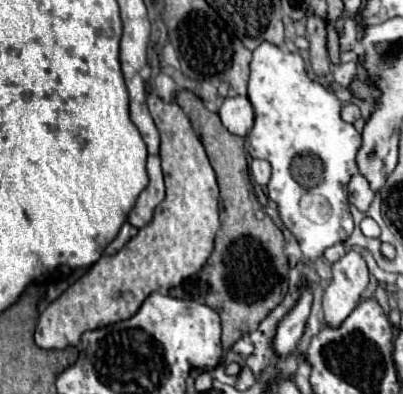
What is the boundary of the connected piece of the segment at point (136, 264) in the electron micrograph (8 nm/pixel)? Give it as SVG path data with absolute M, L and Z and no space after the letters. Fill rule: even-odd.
M150 93L148 109L160 134L159 157L166 199L154 211L152 221L142 227L126 247L116 255L102 255L80 281L68 287L46 311L42 311L34 335L36 345L42 349L78 345L84 331L130 319L150 293L166 293L178 287L184 279L198 273L212 253L214 235L218 231L218 185L214 169L178 103L164 103L158 95Z

